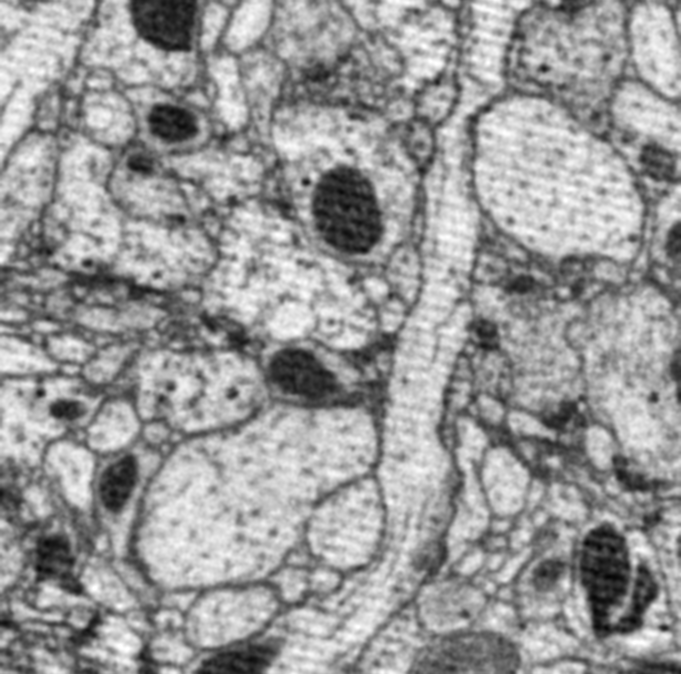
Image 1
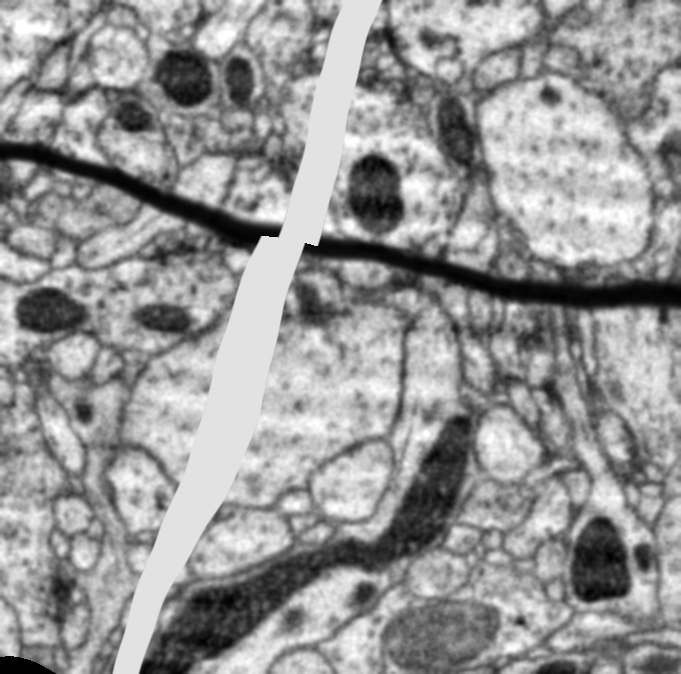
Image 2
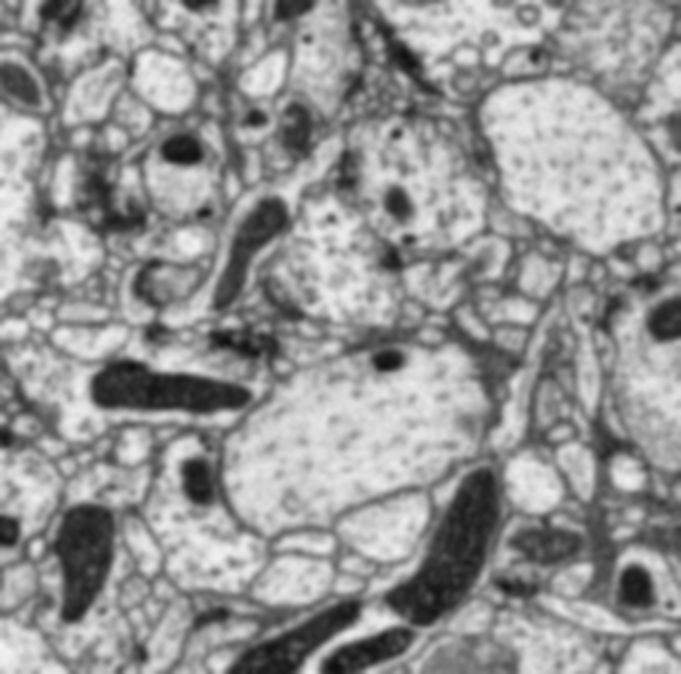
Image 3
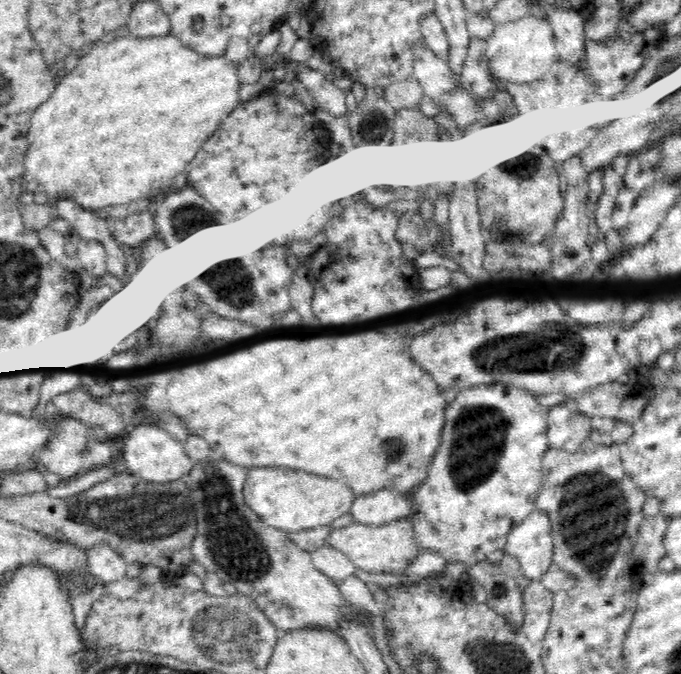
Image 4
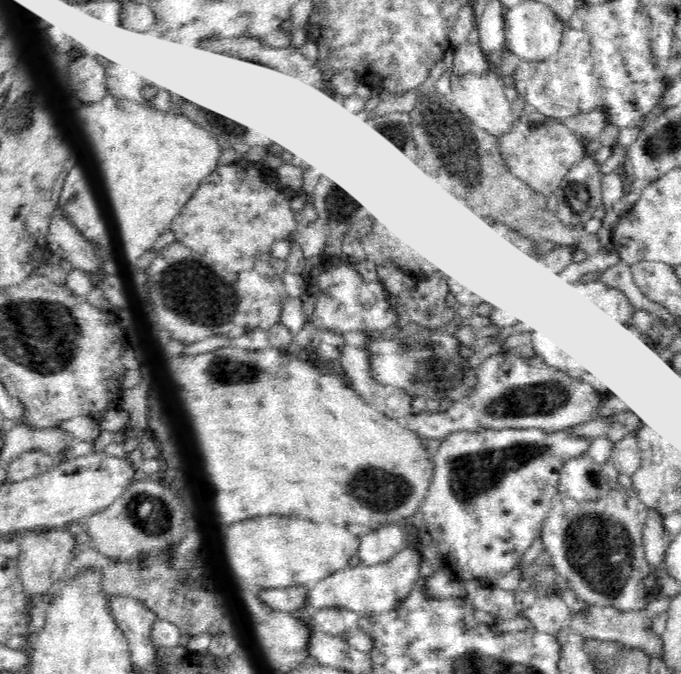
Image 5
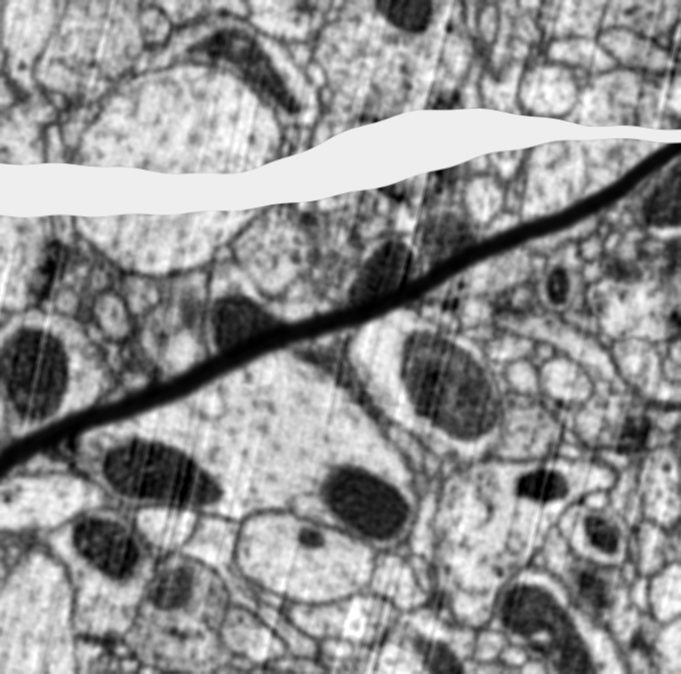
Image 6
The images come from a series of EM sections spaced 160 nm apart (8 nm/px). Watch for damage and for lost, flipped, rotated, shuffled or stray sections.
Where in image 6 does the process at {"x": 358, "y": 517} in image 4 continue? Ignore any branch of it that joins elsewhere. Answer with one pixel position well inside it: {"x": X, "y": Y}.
{"x": 394, "y": 579}

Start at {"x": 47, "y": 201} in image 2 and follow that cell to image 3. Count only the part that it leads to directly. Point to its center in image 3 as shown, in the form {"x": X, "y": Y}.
{"x": 160, "y": 283}

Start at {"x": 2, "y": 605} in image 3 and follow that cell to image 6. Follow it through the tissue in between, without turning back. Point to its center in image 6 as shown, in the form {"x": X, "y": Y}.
{"x": 651, "y": 541}

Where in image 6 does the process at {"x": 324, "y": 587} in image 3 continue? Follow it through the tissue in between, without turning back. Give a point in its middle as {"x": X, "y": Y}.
{"x": 363, "y": 620}

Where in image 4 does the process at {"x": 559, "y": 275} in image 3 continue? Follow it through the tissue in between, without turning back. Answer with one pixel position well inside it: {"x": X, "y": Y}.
{"x": 134, "y": 231}

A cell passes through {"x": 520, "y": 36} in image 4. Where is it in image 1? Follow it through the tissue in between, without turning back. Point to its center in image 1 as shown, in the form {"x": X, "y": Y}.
{"x": 105, "y": 115}

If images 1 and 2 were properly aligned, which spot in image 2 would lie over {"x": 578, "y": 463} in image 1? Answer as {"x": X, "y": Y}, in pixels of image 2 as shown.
{"x": 589, "y": 440}

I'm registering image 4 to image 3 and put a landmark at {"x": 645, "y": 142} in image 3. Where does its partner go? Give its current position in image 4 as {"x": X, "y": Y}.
{"x": 38, "y": 111}

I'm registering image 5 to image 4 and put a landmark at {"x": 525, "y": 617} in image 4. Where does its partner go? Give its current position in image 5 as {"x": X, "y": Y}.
{"x": 545, "y": 651}

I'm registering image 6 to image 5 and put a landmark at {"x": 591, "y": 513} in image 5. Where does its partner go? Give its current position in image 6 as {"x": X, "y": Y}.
{"x": 590, "y": 552}

